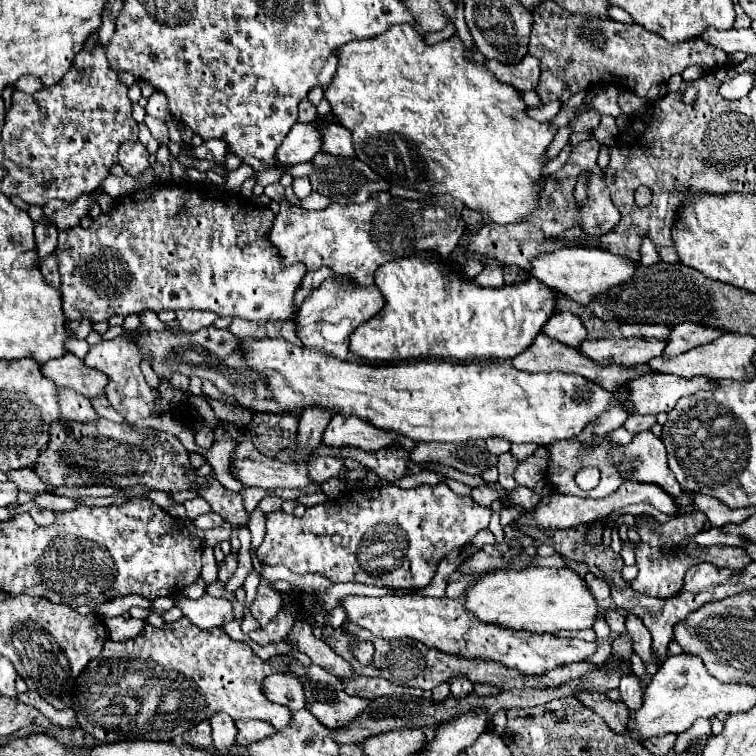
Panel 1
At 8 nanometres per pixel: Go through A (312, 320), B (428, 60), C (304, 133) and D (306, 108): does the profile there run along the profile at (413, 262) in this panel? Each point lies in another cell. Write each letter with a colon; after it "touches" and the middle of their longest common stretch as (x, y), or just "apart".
A: touches (367, 319)
B: apart
C: apart
D: apart

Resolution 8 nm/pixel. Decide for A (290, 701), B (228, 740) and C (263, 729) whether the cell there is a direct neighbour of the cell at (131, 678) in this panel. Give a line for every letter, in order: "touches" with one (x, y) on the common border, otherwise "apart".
A: touches (265, 695)
B: touches (222, 711)
C: touches (257, 719)

